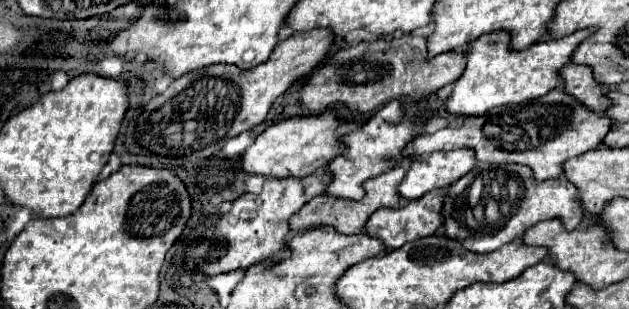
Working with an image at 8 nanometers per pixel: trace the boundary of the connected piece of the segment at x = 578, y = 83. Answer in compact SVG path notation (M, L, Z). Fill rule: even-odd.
M564 64L558 74L564 80L562 90L576 98L582 106L586 106L592 112L604 112L604 106L608 106L608 98L604 94L610 90L606 86L596 86L596 80L592 78L592 70L588 66L572 66Z

